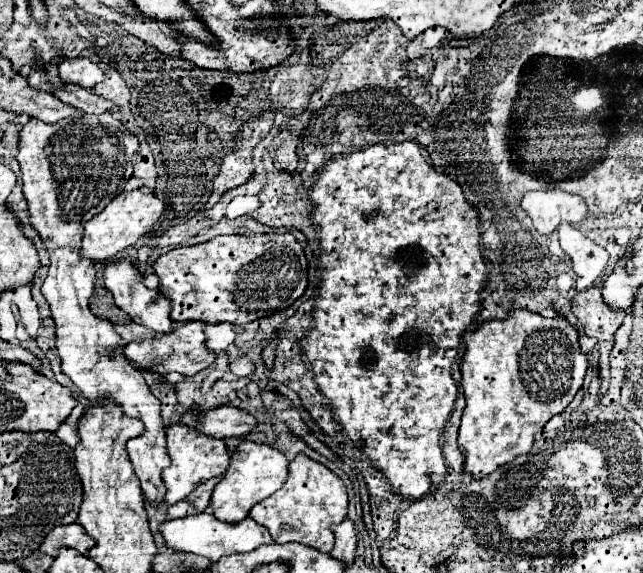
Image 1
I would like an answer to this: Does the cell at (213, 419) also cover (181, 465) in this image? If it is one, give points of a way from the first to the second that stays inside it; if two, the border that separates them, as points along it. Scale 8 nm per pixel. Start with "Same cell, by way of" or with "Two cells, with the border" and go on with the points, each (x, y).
Two cells, with the border (181, 421), (199, 433), (224, 440)

